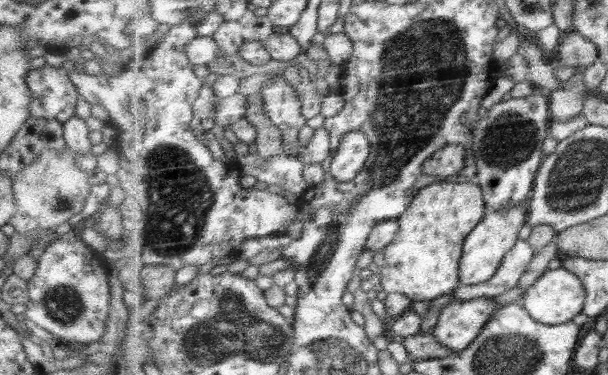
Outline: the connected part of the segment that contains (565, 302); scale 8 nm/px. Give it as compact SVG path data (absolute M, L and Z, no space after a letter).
M561 266L550 269L535 285L529 287L524 295L523 305L537 321L547 325L559 325L573 321L584 311L587 296L588 289L583 279Z

